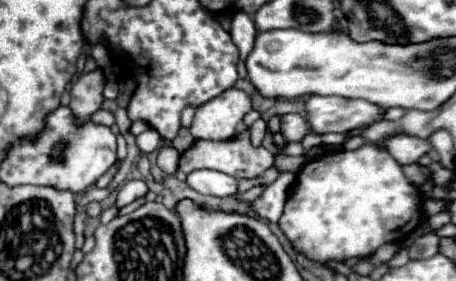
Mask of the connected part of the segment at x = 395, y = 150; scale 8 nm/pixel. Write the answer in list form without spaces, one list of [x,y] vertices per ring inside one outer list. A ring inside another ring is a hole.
[[[395,133],[389,135],[383,141],[385,149],[393,155],[393,159],[399,165],[411,165],[411,163],[419,163],[419,159],[423,155],[427,155],[427,151],[431,149],[427,139],[415,137],[415,135],[407,135],[407,133]]]

